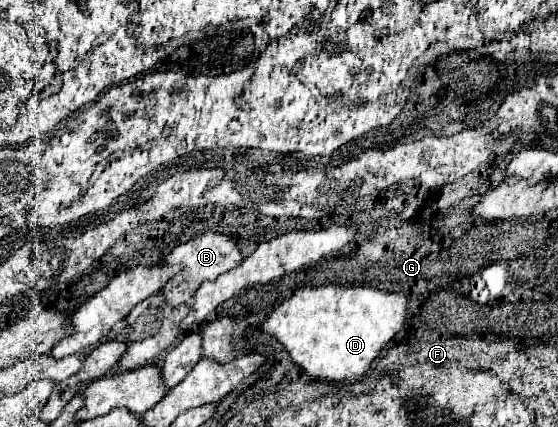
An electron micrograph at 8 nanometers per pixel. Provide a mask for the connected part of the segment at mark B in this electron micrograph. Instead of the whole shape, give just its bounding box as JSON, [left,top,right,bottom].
[159,235,243,305]

